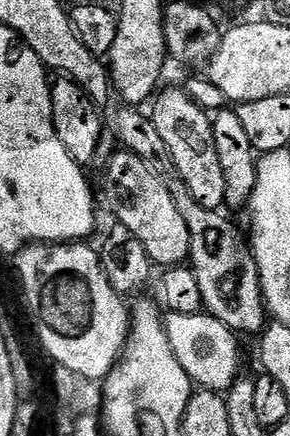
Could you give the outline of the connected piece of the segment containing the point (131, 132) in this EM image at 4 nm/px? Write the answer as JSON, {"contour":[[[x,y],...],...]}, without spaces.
{"contour":[[[117,105],[112,107],[110,115],[107,113],[104,118],[109,133],[111,130],[115,134],[113,137],[119,143],[122,141],[121,145],[125,149],[140,156],[140,160],[144,160],[157,172],[160,180],[164,180],[164,188],[168,188],[168,193],[172,195],[172,201],[175,202],[180,216],[184,216],[184,221],[188,223],[188,236],[192,236],[188,265],[200,283],[200,296],[205,313],[220,320],[220,324],[224,324],[239,336],[261,335],[268,321],[266,297],[262,294],[258,265],[244,234],[242,239],[241,232],[225,218],[222,210],[200,208],[200,204],[192,200],[188,184],[180,180],[174,161],[164,148],[163,138],[160,132],[156,132],[153,117],[146,115],[145,118],[141,114],[143,111],[133,106]]]}

